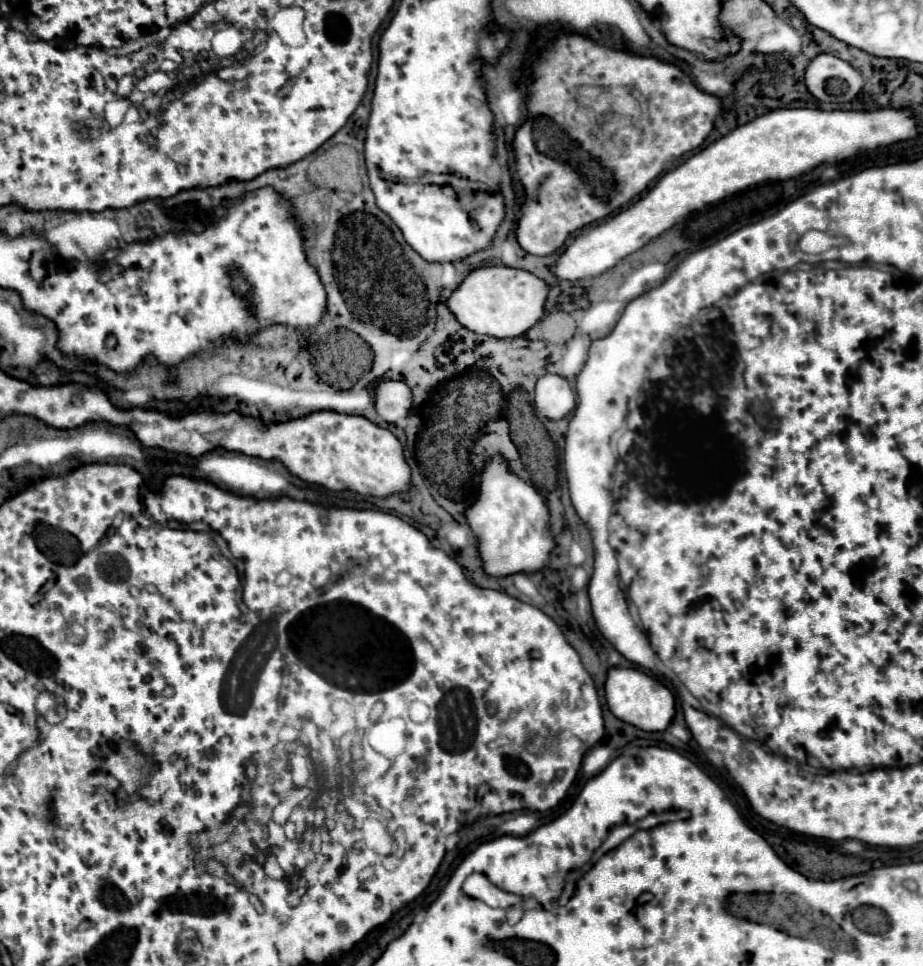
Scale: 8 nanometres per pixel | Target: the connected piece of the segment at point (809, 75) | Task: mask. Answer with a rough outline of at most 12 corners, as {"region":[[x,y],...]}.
{"region":[[833,54],[815,56],[807,90],[821,102],[851,102],[861,74]]}

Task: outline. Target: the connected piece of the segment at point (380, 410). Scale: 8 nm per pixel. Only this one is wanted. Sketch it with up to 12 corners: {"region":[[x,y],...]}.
{"region":[[381,380],[375,410],[385,422],[405,418],[411,390],[405,382]]}

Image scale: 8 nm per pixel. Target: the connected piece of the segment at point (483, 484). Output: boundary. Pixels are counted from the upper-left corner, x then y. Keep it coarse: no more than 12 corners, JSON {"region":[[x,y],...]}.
{"region":[[505,456],[483,460],[463,516],[487,576],[537,574],[549,506]]}

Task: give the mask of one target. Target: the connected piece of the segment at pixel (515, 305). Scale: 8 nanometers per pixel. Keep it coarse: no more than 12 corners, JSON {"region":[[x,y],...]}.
{"region":[[509,266],[471,270],[447,308],[467,330],[525,334],[547,286]]}

